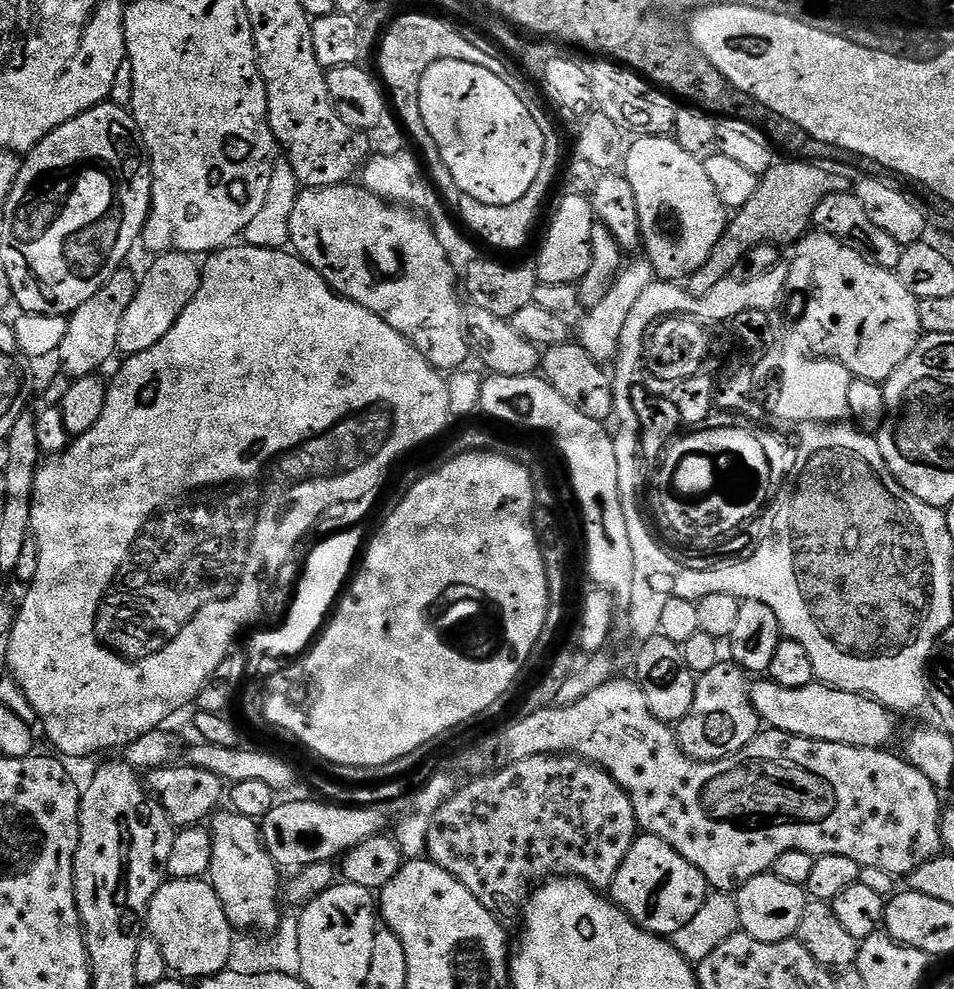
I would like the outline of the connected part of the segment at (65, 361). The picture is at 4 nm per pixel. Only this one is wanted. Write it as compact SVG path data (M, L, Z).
M121 270L112 275L112 280L90 298L78 310L68 317L66 338L62 338L62 346L58 353L59 371L63 375L77 380L83 376L97 375L100 367L118 352L118 330L122 326L122 318L126 310L130 310L130 302L134 302L138 287L138 276L129 270Z

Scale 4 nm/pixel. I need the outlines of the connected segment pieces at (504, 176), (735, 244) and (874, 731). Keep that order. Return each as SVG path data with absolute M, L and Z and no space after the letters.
M434 62L434 66L422 74L420 109L424 129L430 138L434 138L446 170L450 170L450 178L454 178L457 189L463 195L486 206L510 206L518 202L522 194L530 190L530 186L534 186L544 157L542 130L538 130L538 122L534 122L522 98L518 98L518 94L514 94L514 90L510 90L510 86L506 86L498 74L490 74L490 70L474 66L474 62Z
M792 158L787 162L789 164L784 164L784 162L776 163L766 175L761 176L758 190L754 190L750 202L746 202L746 206L735 209L734 215L728 221L727 228L724 229L722 238L718 238L718 246L714 246L714 250L710 250L708 261L693 276L688 277L686 291L691 296L710 294L710 290L714 286L718 286L718 282L729 279L732 276L732 271L738 262L738 258L742 258L742 254L746 254L746 250L750 250L754 246L759 244L795 245L796 241L813 227L816 207L822 202L822 198L826 198L832 192L845 191L846 184L844 184L843 178L840 176L832 177L824 169L827 167L821 166L816 162L805 162L799 158Z
M767 678L757 680L760 681L751 685L752 705L769 729L855 748L884 748L891 745L888 743L896 736L897 713L869 696L838 690L819 682L801 688L787 688Z

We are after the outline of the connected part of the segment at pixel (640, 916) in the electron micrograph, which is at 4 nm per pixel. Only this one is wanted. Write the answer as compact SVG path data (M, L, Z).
M639 835L630 854L622 862L610 889L611 899L642 930L656 936L672 937L682 930L710 895L708 879L682 854L678 854L662 838Z

